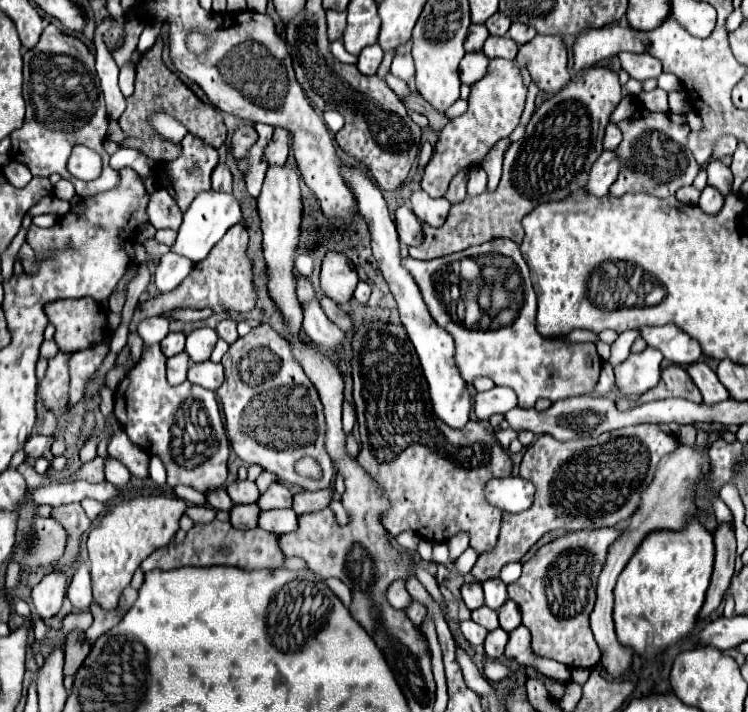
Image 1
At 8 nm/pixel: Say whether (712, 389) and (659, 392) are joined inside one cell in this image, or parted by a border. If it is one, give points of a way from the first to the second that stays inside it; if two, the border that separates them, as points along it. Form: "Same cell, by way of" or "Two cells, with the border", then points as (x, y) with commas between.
Two cells, with the border (686, 367), (689, 376), (691, 376), (692, 381), (697, 385), (697, 388), (699, 388), (700, 393), (702, 394), (703, 403)

